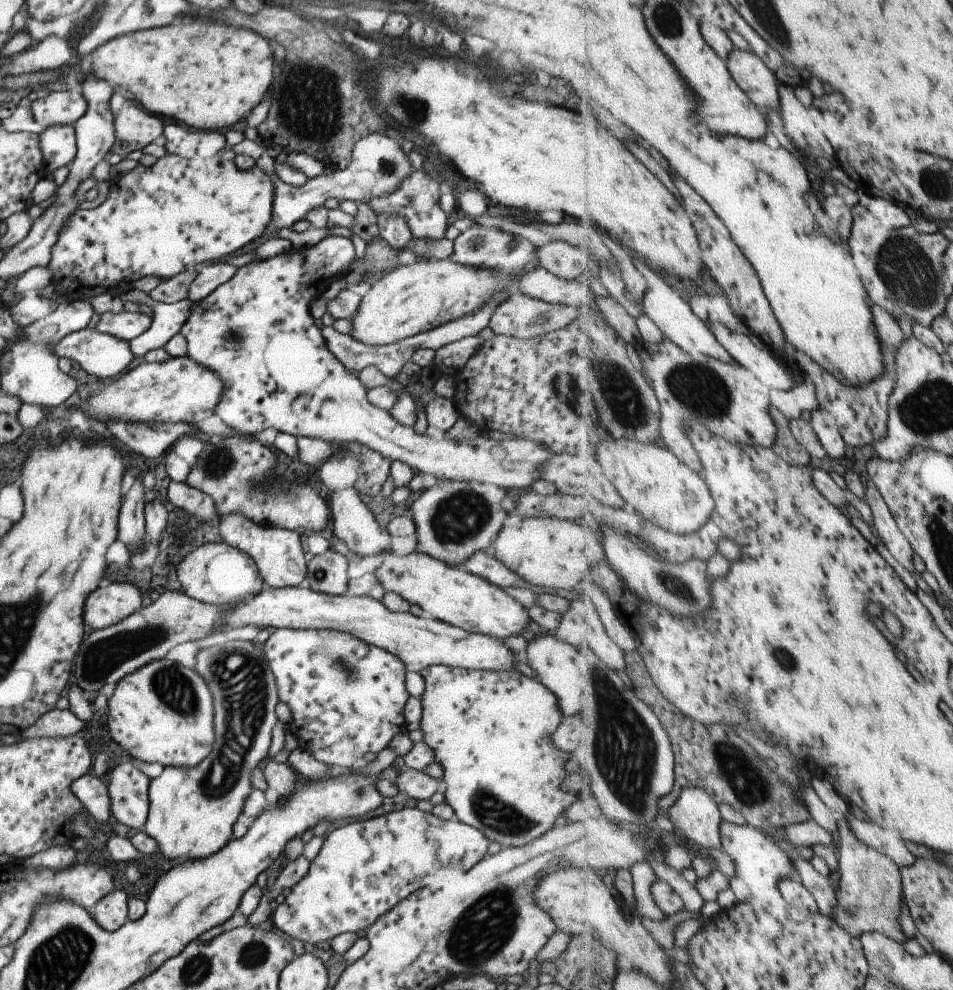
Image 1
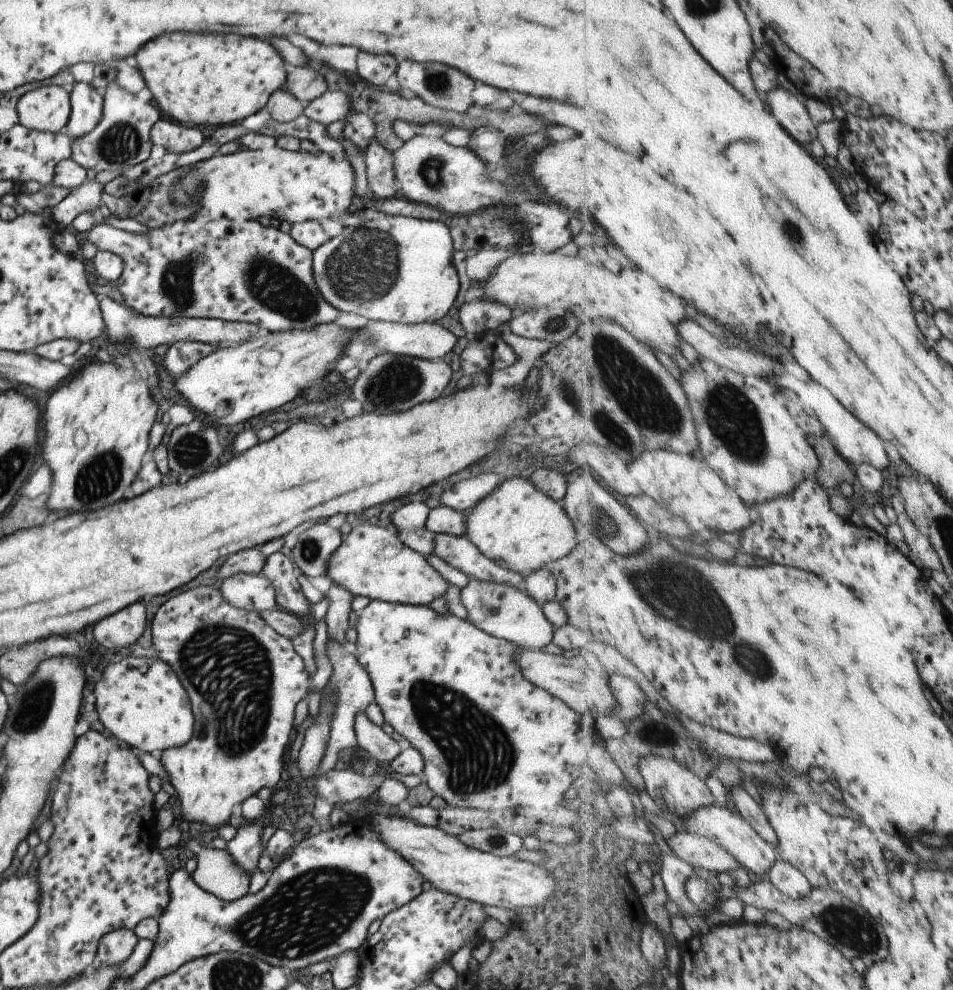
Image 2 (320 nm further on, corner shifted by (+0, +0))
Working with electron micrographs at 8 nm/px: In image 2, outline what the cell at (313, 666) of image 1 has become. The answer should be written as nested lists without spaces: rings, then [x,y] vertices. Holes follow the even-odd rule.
[[[281,552],[265,557],[260,574],[272,585],[277,608],[299,618],[308,618],[308,605],[311,604],[300,590],[297,571],[290,557],[283,556]]]

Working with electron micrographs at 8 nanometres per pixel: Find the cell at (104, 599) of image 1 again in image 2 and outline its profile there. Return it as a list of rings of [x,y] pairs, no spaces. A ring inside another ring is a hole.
[[[143,604],[127,606],[93,626],[93,638],[107,651],[115,648],[131,648],[145,630],[145,609]]]

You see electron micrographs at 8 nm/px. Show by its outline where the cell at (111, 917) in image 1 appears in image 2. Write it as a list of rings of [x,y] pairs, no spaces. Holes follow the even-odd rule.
[[[128,929],[105,934],[96,949],[97,960],[107,967],[121,965],[132,954],[137,942],[135,934]]]

